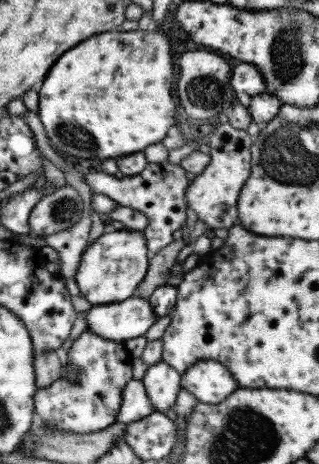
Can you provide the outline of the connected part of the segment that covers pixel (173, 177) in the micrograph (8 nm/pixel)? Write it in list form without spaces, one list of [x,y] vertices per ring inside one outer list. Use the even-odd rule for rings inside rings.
[[[166,160],[161,163],[147,164],[139,173],[120,179],[103,172],[89,173],[84,175],[84,178],[94,192],[104,194],[120,205],[143,212],[148,217],[149,223],[143,235],[146,238],[149,255],[168,247],[174,241],[173,233],[182,230],[182,226],[186,224],[188,206],[185,194],[191,183],[191,176],[180,165]]]

